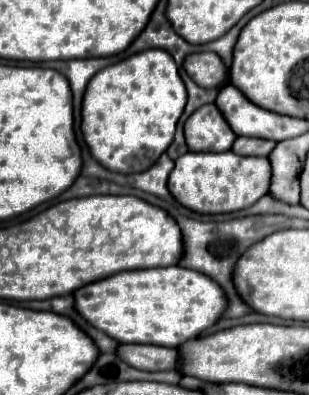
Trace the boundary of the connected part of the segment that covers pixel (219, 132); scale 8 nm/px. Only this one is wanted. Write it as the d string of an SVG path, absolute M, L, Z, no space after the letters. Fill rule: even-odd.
M214 104L200 106L184 124L184 134L190 150L224 152L236 140L224 114Z

